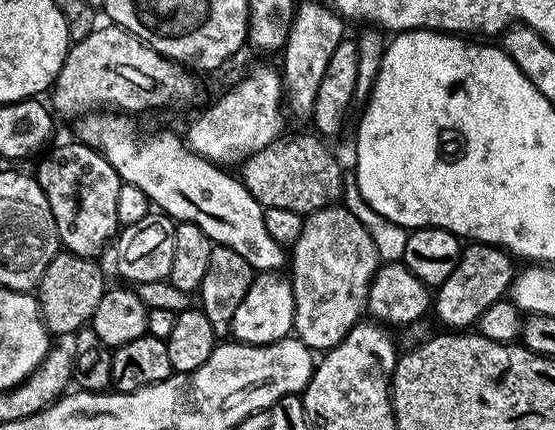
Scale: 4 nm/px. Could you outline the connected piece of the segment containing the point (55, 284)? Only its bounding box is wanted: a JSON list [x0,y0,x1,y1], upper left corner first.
[38,250,106,337]

